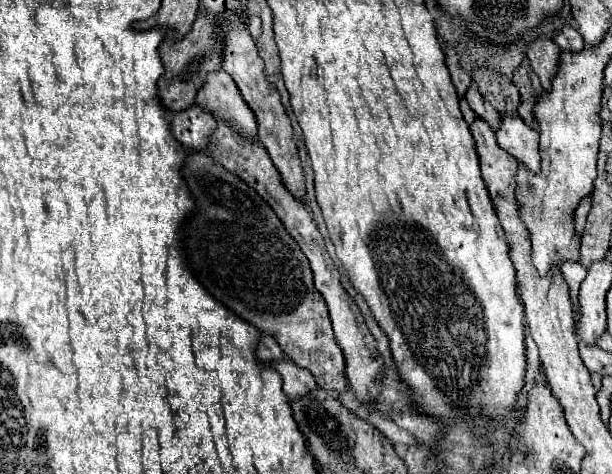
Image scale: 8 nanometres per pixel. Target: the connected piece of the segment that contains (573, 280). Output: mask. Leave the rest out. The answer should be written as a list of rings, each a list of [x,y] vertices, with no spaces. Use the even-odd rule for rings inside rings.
[[[563,261],[563,263],[561,263],[561,273],[563,273],[563,277],[565,277],[565,281],[567,281],[569,289],[571,289],[574,320],[575,326],[577,326],[577,317],[579,317],[579,313],[577,311],[579,285],[581,285],[581,281],[585,279],[587,271],[585,271],[585,269],[583,269],[577,261]]]

